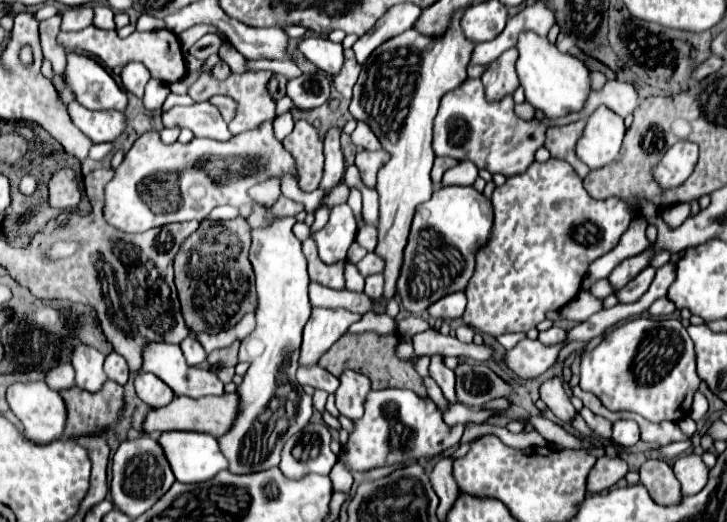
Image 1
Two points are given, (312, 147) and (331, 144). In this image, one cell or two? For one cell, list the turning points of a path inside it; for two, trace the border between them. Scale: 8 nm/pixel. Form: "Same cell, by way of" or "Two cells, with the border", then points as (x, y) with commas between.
Two cells, with the border (318, 190), (318, 185), (321, 183), (321, 174), (323, 174), (325, 163), (322, 139)

